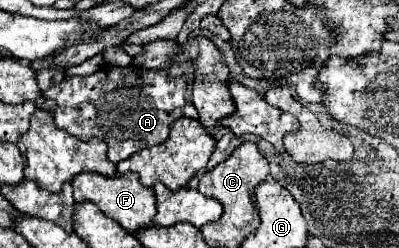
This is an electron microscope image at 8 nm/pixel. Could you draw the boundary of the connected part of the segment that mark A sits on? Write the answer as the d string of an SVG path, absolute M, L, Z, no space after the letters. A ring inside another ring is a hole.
M113 66L101 68L85 78L67 78L45 90L43 96L57 102L57 110L53 112L57 128L85 142L91 138L107 138L107 156L117 164L135 154L135 150L139 152L159 144L169 136L171 124L183 116L185 88L187 82L183 78L169 80L161 70Z

